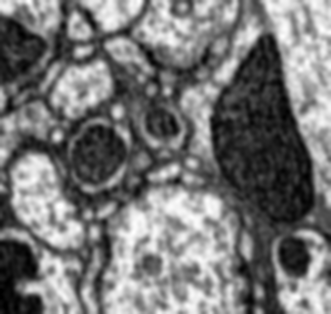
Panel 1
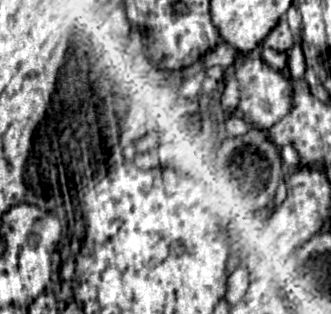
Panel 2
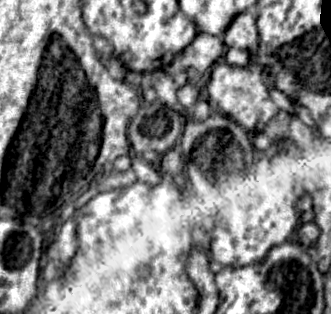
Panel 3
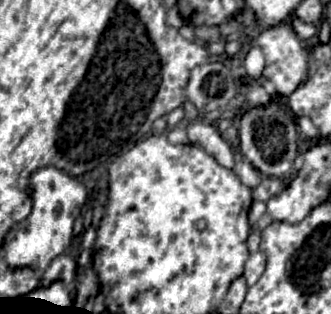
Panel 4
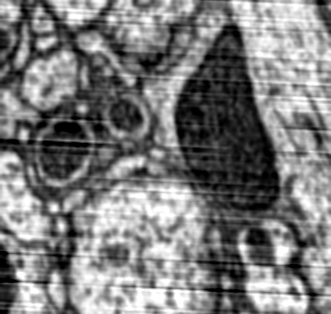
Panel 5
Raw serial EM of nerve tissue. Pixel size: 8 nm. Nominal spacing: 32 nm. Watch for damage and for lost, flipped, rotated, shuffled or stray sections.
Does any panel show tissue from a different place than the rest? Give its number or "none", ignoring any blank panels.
none

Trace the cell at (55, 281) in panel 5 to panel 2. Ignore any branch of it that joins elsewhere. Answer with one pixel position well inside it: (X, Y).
(236, 285)

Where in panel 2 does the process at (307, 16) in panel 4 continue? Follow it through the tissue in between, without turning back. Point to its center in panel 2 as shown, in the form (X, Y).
(280, 39)

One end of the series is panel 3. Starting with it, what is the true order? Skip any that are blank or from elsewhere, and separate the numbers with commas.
3, 1, 5, 2, 4

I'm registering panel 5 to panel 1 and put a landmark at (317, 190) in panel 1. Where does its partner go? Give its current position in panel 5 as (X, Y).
(283, 179)

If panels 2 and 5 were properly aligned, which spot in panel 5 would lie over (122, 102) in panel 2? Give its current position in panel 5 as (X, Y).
(183, 113)

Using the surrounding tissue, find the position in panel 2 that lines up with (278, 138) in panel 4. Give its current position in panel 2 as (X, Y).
(259, 172)

